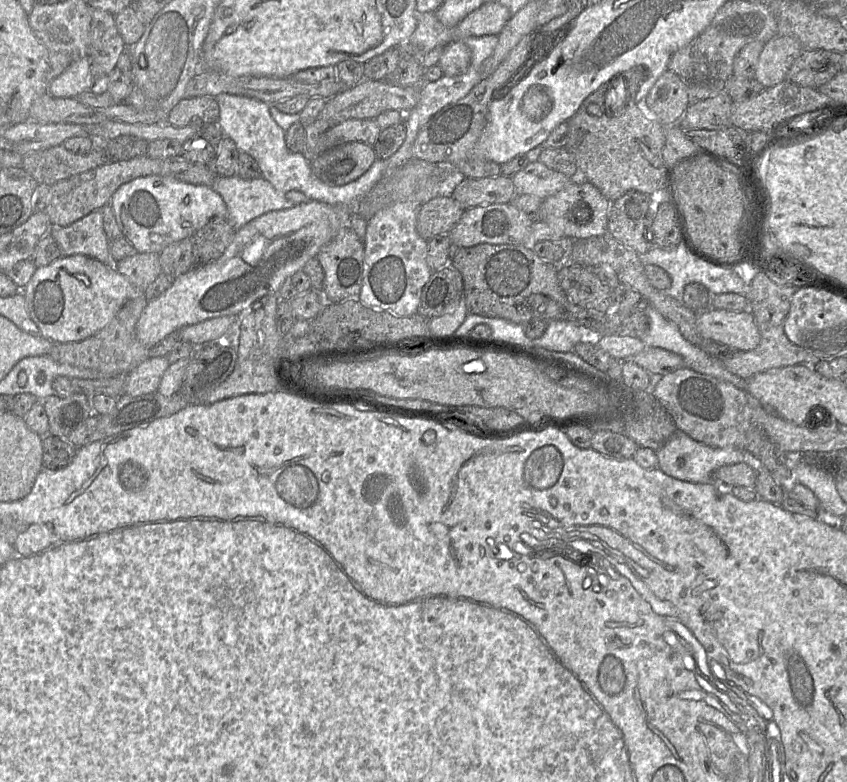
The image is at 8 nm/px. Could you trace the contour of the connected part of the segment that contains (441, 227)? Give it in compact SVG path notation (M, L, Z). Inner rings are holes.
M451 196L433 198L420 206L417 214L416 230L419 236L426 241L440 234L448 234L459 222L464 211L465 209Z

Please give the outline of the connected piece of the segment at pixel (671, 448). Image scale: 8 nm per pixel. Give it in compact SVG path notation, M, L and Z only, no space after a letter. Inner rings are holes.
M676 431L658 450L658 468L665 474L691 483L705 483L714 479L714 472L730 464L750 460L750 453L744 448L719 448L693 440L687 434Z

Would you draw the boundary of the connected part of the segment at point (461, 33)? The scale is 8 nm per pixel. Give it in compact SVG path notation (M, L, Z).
M494 1L484 3L455 27L455 41L472 36L498 36L510 17L506 6Z

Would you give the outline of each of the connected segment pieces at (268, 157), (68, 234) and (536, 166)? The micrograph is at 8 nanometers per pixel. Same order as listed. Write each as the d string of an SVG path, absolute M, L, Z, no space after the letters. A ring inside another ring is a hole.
M221 93L217 95L215 99L220 108L218 124L225 133L226 137L231 138L240 151L248 153L257 161L261 170L261 176L270 182L280 193L286 194L288 191L296 190L303 193L309 201L322 202L331 206L339 206L358 201L370 192L372 188L385 176L386 160L376 159L371 167L358 179L342 186L328 185L313 174L310 168L310 162L303 156L302 153L291 153L287 149L285 143L285 131L272 118L269 104L254 98L228 93Z
M95 210L67 227L51 226L48 232L57 242L62 256L85 255L105 264L114 264L109 250L108 239L103 225L103 215Z
M540 161L530 162L512 177L517 194L529 194L545 199L576 179L548 168Z

